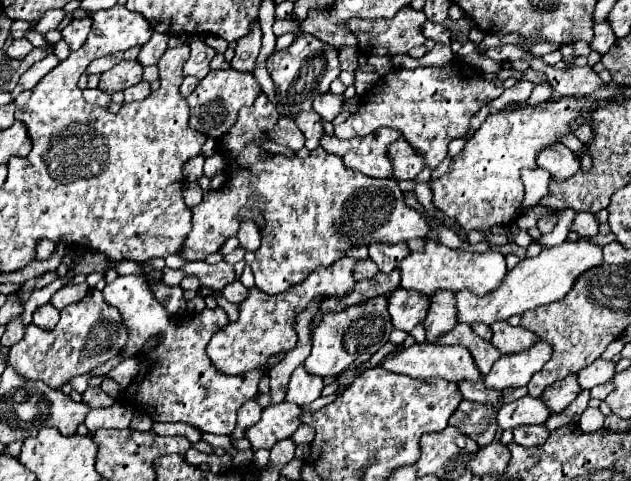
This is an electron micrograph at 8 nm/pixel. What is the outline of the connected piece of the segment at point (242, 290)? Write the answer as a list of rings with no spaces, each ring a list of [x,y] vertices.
[[[235,280],[221,294],[223,294],[223,298],[227,298],[233,304],[241,304],[247,298],[247,288],[241,284],[241,280]]]

